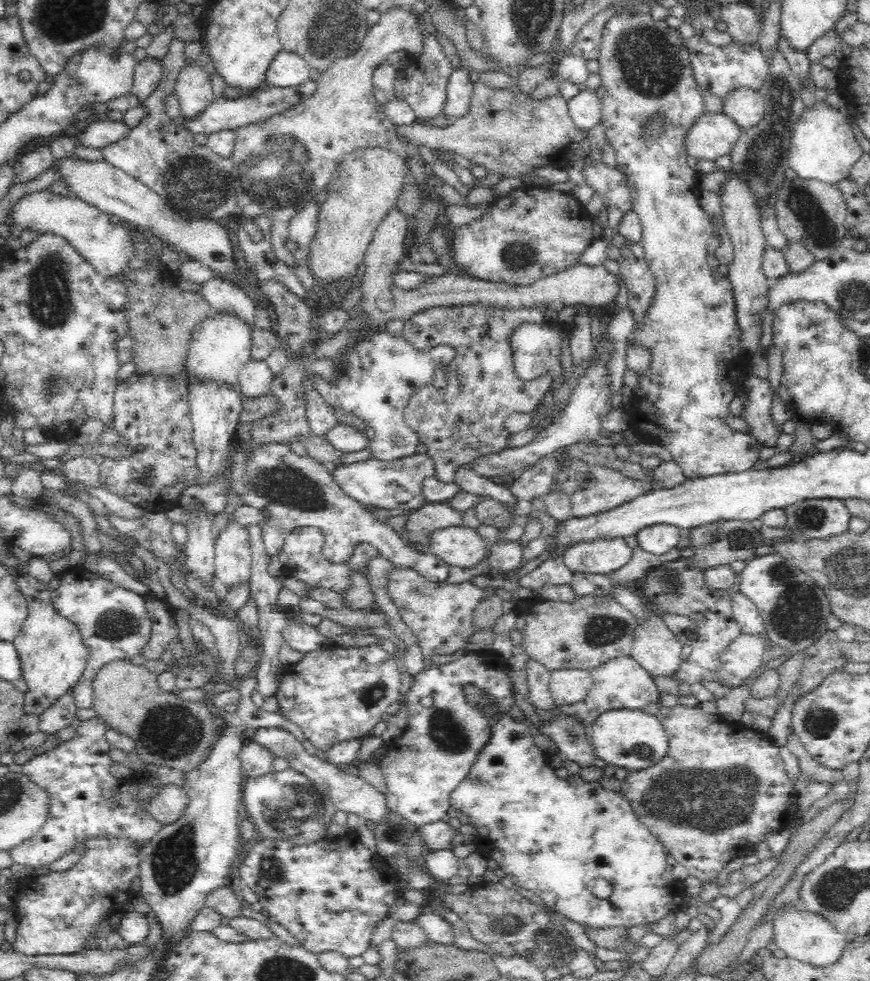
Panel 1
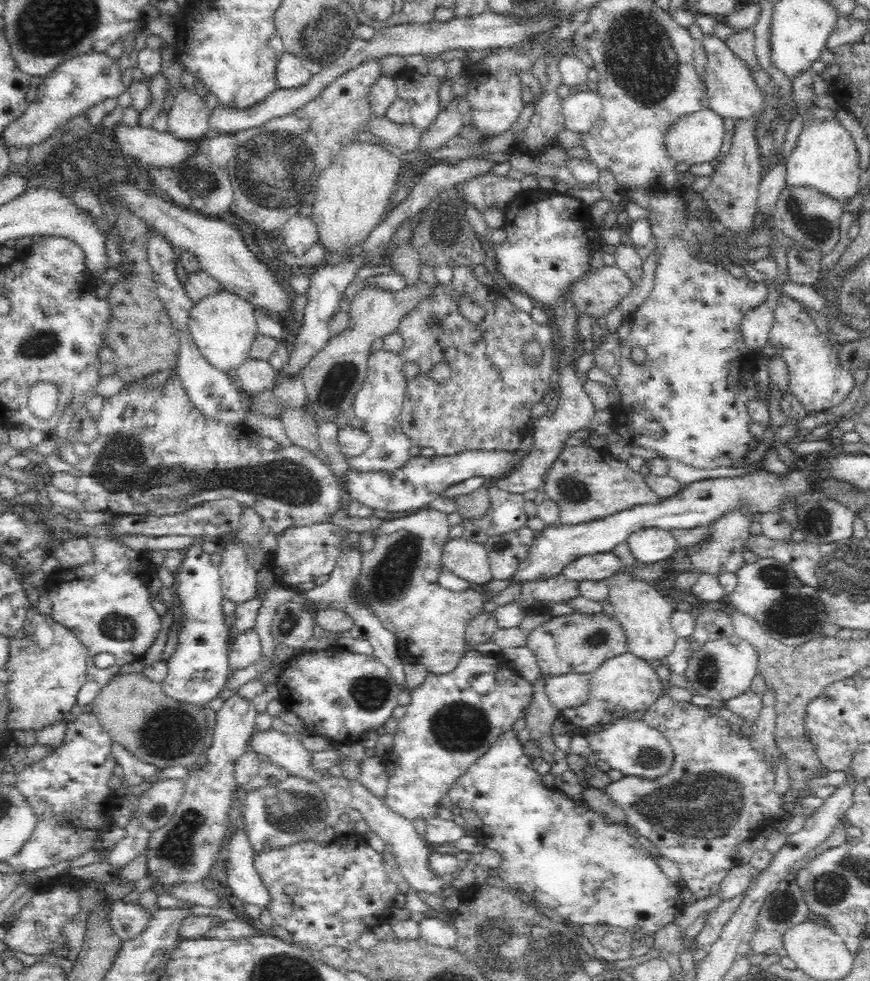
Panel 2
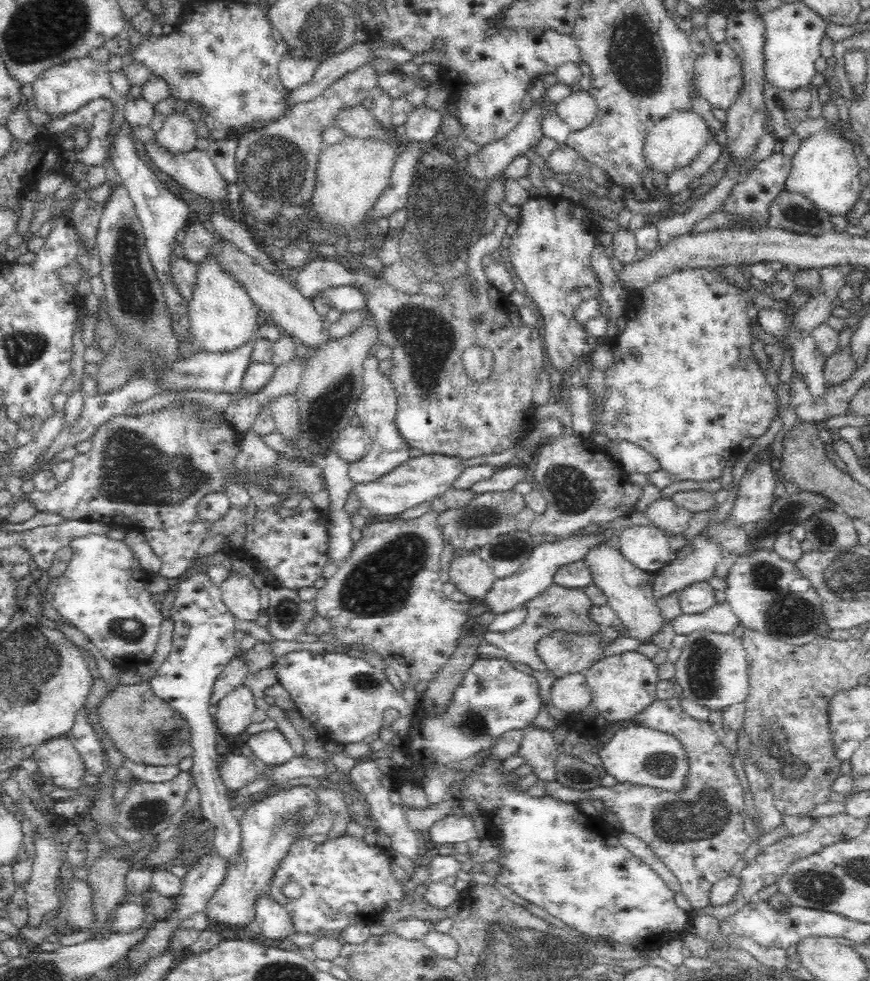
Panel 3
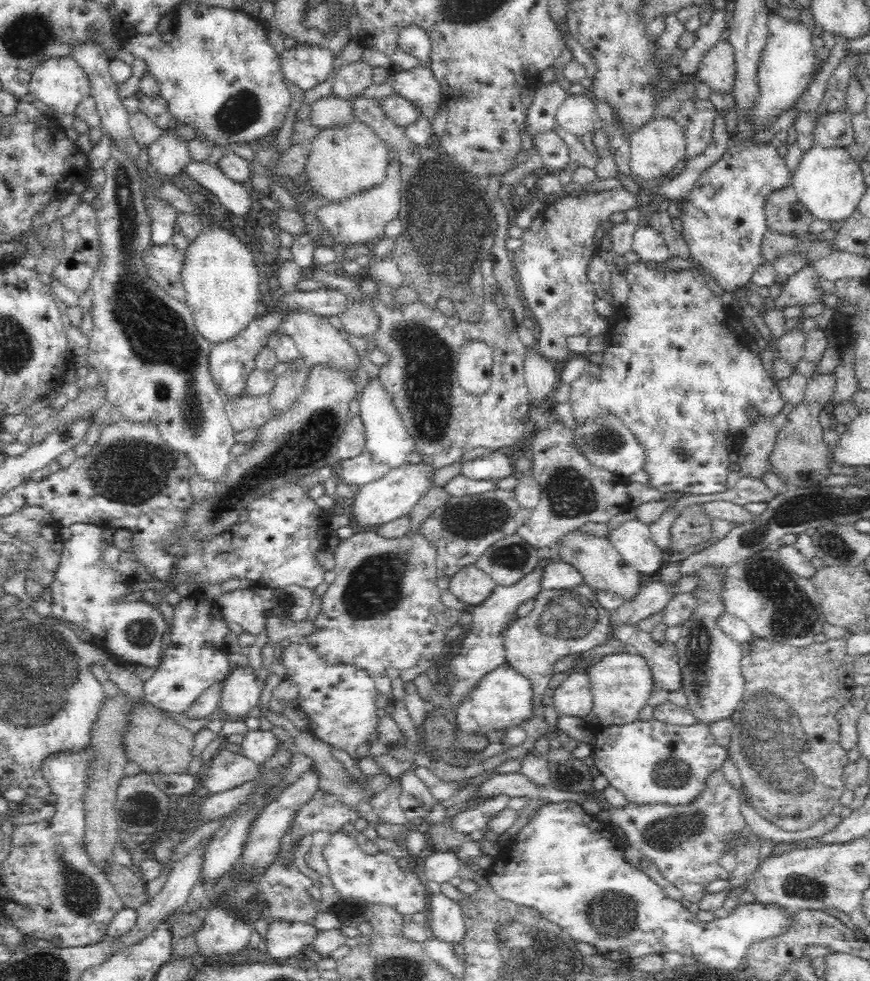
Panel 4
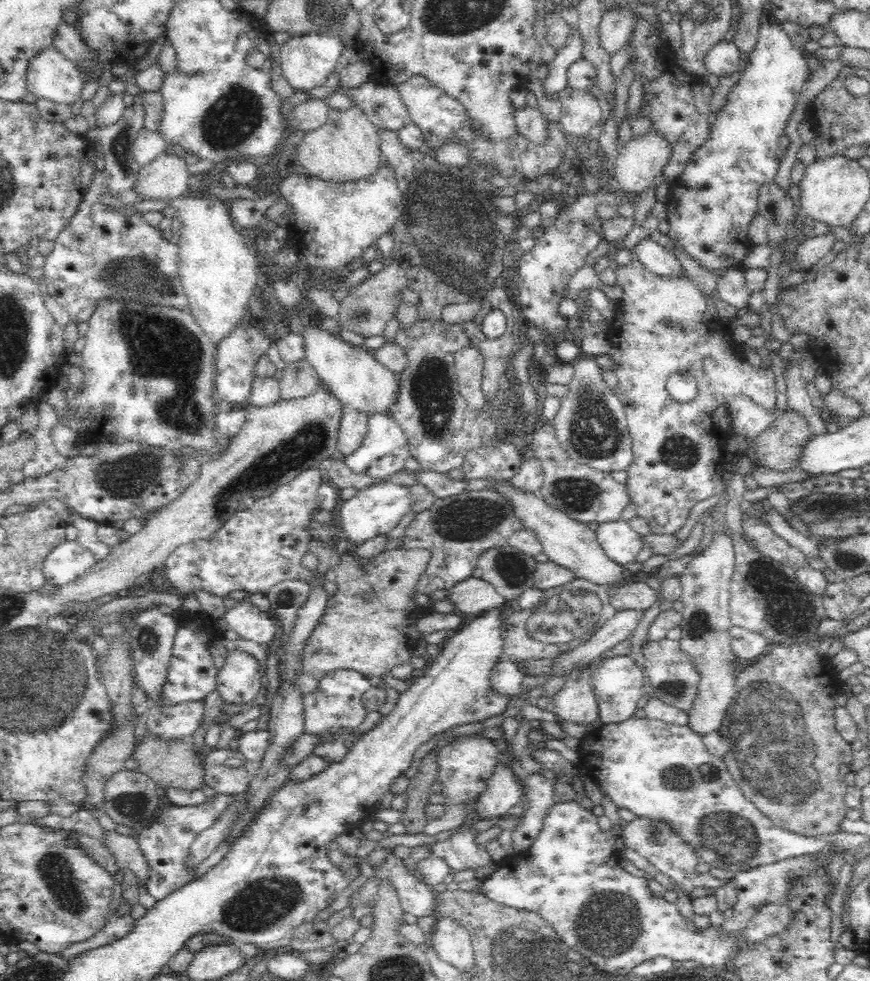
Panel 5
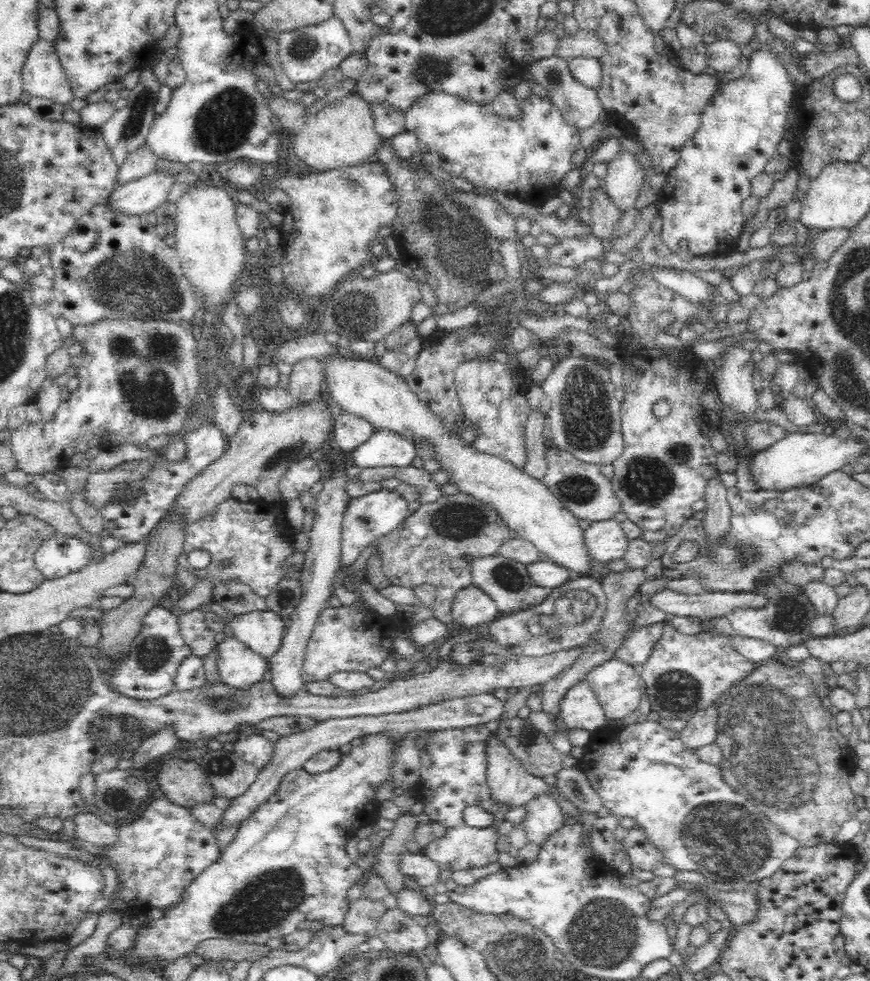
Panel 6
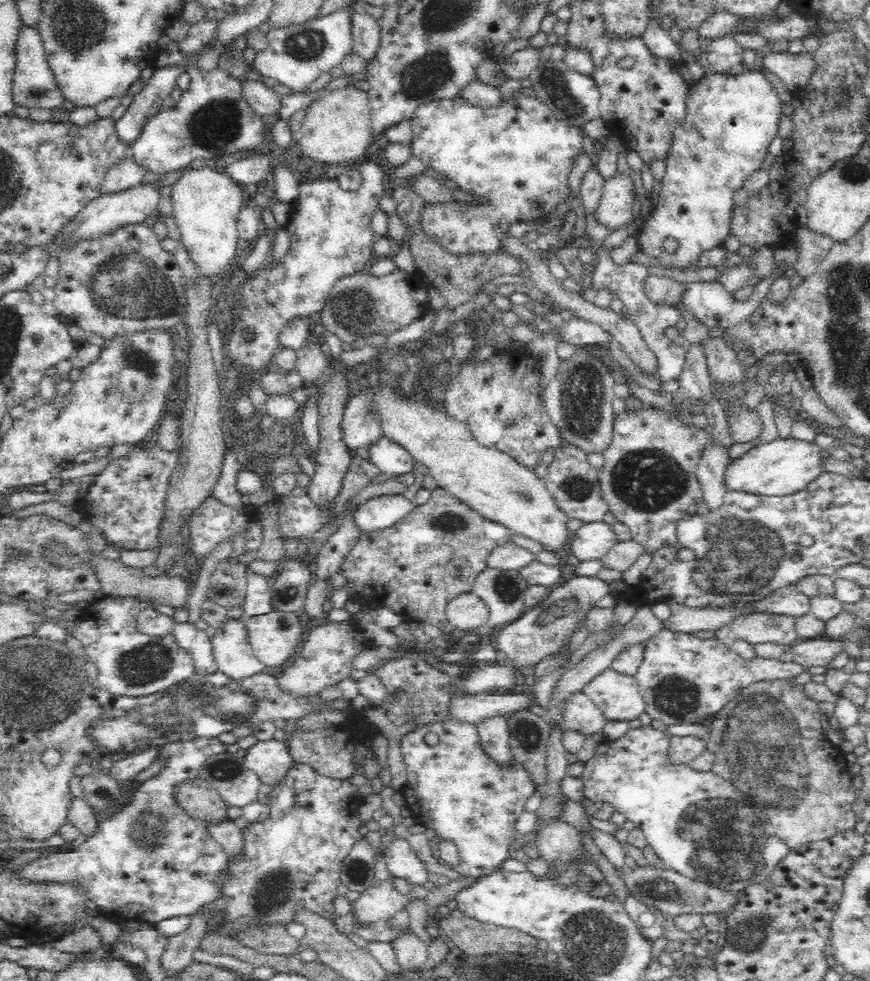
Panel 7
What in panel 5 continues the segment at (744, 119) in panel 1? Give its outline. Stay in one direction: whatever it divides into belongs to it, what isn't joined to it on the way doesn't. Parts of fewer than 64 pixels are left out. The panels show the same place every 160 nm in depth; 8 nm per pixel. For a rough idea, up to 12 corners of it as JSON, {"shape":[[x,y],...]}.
{"shape":[[729,37],[705,54],[707,74],[741,70],[738,45]]}

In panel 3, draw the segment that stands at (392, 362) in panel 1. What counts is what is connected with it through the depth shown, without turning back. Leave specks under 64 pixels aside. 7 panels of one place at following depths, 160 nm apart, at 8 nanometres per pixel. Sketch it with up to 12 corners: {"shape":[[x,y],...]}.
{"shape":[[378,361],[363,362],[355,415],[370,450],[349,463],[355,484],[410,458],[395,424],[397,396]]}

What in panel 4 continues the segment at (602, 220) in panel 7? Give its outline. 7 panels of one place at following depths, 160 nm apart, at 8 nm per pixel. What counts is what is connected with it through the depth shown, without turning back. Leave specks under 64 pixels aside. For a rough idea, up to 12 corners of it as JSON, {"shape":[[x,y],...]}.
{"shape":[[656,118],[630,132],[627,172],[655,183],[685,160],[682,129]]}

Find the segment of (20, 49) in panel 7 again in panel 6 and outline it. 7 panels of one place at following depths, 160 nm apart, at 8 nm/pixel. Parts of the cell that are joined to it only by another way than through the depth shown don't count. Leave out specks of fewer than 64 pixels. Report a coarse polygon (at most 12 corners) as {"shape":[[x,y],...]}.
{"shape":[[49,40],[29,46],[23,92],[60,105],[73,99]]}

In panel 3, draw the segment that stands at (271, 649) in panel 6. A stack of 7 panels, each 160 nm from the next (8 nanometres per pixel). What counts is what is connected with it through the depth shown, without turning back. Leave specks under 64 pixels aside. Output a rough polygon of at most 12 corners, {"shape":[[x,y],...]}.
{"shape":[[231,572],[219,586],[235,620],[254,622],[259,590],[248,576]]}

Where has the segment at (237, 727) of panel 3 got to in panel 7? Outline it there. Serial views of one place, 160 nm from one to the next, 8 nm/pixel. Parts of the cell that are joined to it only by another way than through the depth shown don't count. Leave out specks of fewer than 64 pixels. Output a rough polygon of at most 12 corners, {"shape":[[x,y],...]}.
{"shape":[[244,616],[210,640],[218,670],[232,682],[266,671],[254,656]]}

